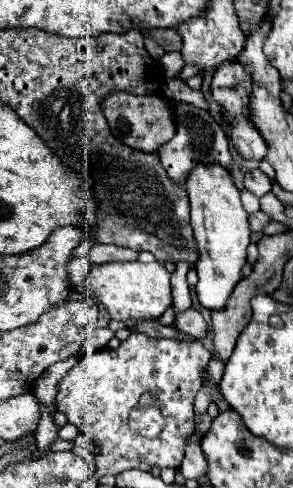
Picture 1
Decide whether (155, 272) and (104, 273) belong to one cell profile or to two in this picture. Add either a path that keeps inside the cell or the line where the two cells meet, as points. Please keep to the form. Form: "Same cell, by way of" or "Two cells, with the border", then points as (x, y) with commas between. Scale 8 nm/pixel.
Same cell, by way of (135, 272)

